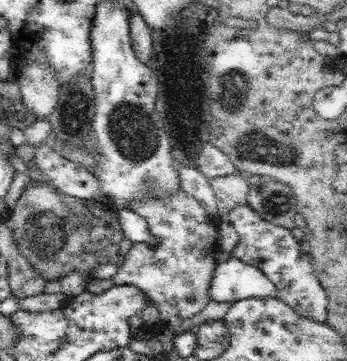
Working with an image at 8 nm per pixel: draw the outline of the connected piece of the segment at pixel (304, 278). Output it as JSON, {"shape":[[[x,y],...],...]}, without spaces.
{"shape":[[[248,203],[232,208],[228,216],[228,221],[239,236],[239,242],[232,250],[231,257],[258,267],[276,285],[278,297],[300,316],[313,319],[314,322],[327,322],[329,298],[314,274],[311,257],[300,250],[300,244],[290,230],[262,219]]]}

